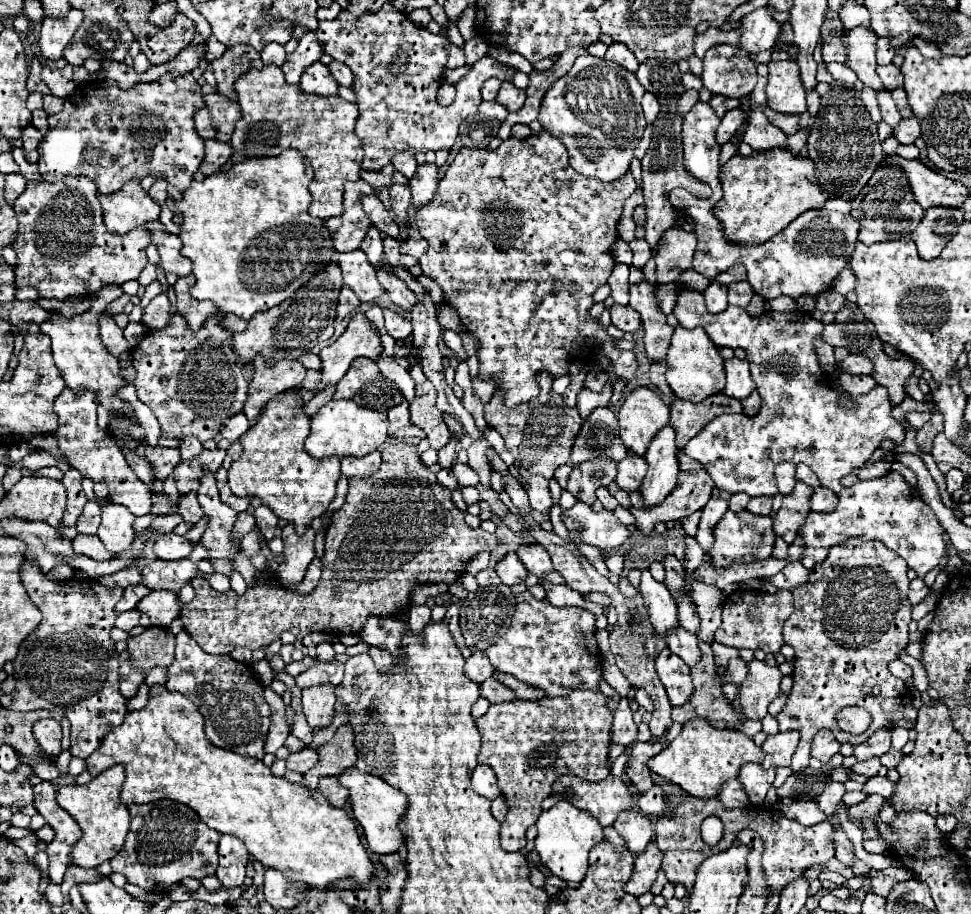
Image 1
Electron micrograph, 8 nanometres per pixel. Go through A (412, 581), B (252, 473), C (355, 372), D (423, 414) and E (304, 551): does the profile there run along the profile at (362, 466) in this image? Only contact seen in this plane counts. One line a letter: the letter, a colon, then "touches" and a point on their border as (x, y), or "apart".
A: touches (370, 474)
B: touches (340, 466)
C: apart
D: apart
E: apart

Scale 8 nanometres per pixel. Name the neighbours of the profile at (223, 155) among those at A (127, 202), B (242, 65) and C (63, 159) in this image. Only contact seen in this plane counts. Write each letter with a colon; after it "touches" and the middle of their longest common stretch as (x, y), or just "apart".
A: apart
B: apart
C: touches (203, 155)

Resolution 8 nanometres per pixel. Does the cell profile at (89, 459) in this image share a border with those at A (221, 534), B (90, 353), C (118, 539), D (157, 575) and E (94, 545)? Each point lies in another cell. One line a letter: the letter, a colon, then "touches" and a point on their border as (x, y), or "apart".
A: apart
B: touches (85, 389)
C: touches (123, 505)
D: apart
E: apart

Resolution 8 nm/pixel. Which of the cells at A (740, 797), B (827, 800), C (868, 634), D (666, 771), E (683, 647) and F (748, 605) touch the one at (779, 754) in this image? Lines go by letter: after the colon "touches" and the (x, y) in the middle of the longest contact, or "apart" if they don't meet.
A: apart
B: apart
C: touches (796, 746)
D: touches (764, 754)
E: apart
F: apart

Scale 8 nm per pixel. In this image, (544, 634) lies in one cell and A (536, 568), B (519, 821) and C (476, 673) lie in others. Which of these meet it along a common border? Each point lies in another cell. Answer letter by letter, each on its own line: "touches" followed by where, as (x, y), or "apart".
A: apart
B: touches (572, 691)
C: touches (489, 660)

